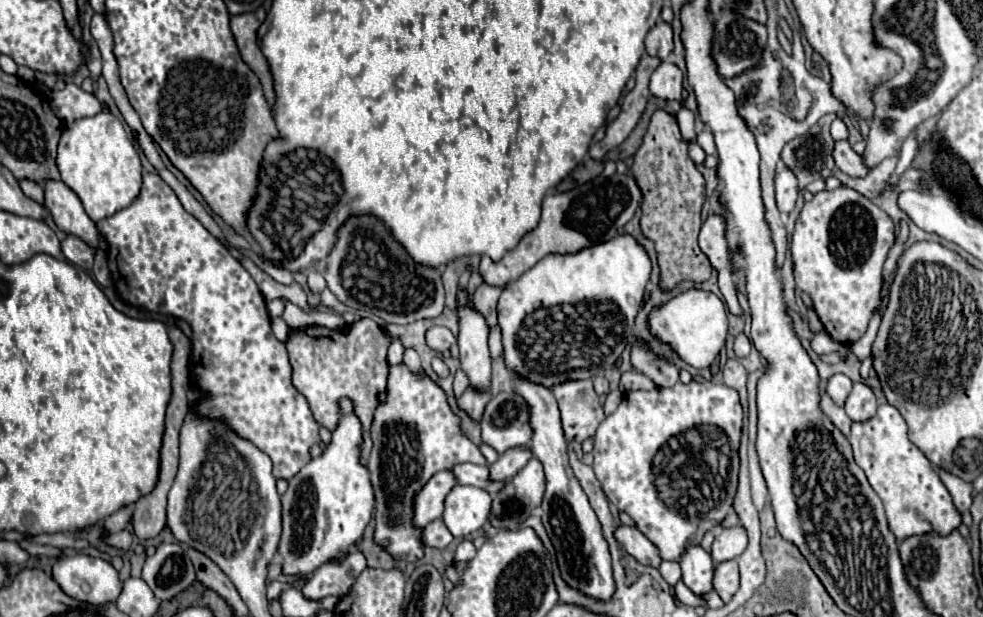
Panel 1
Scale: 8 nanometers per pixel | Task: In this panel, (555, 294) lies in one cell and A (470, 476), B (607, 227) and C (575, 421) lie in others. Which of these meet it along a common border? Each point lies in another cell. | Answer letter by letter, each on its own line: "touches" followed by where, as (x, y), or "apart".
A: apart
B: touches (561, 253)
C: touches (571, 379)

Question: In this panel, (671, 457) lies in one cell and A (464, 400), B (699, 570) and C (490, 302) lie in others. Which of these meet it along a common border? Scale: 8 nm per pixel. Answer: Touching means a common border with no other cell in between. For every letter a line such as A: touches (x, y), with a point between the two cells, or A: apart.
A: apart
B: touches (687, 549)
C: apart

